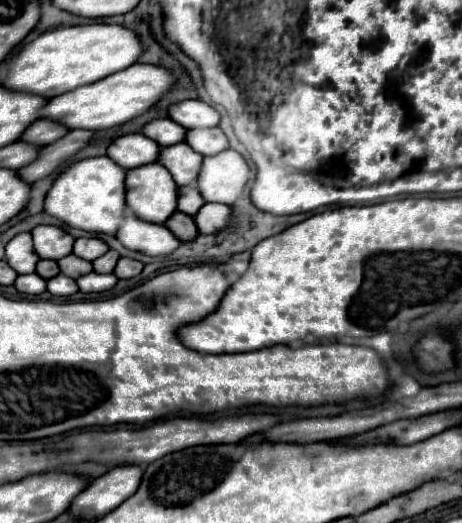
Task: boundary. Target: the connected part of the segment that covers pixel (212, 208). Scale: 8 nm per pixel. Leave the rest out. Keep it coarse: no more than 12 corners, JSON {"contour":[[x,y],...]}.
{"contour":[[204,203],[194,215],[200,233],[226,225],[228,205]]}

